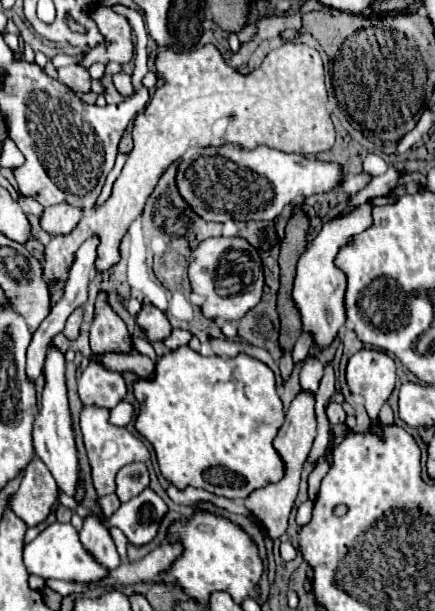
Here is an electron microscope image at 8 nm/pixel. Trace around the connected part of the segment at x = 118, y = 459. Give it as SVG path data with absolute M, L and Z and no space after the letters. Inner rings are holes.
M88 405L80 413L80 427L82 427L88 459L92 465L92 481L94 481L98 495L110 495L116 491L116 473L124 465L150 459L146 445L138 437L134 437L126 427L110 425L108 417L110 417L110 409L100 409L96 405Z

